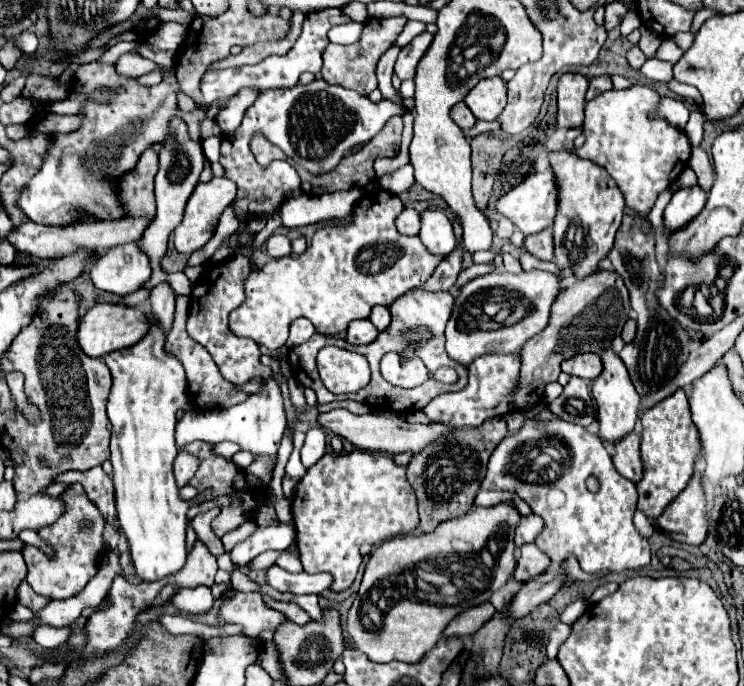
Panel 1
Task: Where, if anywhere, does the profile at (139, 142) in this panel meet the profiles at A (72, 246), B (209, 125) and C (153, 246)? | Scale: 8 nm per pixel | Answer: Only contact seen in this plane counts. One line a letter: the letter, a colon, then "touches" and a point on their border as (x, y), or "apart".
A: touches (53, 225)
B: touches (199, 128)
C: touches (186, 125)

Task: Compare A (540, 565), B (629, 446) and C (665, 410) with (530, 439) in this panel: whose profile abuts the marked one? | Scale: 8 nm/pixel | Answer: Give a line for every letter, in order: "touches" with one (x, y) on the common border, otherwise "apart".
A: touches (543, 552)
B: touches (619, 473)
C: touches (637, 496)

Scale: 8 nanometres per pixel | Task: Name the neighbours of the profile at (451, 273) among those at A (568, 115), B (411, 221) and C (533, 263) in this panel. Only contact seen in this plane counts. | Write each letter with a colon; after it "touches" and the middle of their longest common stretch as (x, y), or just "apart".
A: apart
B: apart
C: apart

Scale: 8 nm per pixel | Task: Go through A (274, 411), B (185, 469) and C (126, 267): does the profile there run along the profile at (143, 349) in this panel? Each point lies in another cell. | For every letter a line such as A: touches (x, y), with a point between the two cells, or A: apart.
A: touches (174, 436)
B: touches (173, 471)
C: apart

